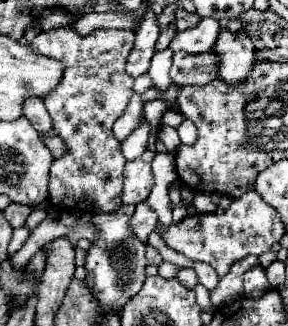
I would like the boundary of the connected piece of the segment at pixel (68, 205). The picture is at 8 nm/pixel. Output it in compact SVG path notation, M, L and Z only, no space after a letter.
M72 27L40 31L30 43L34 53L48 55L64 65L60 83L44 95L54 131L66 145L66 153L52 161L48 183L48 201L60 213L72 213L76 207L80 211L116 211L122 205L122 173L126 159L122 157L120 141L112 133L112 125L124 113L134 93L134 77L124 69L132 43L132 31L94 29L90 35L80 35Z

